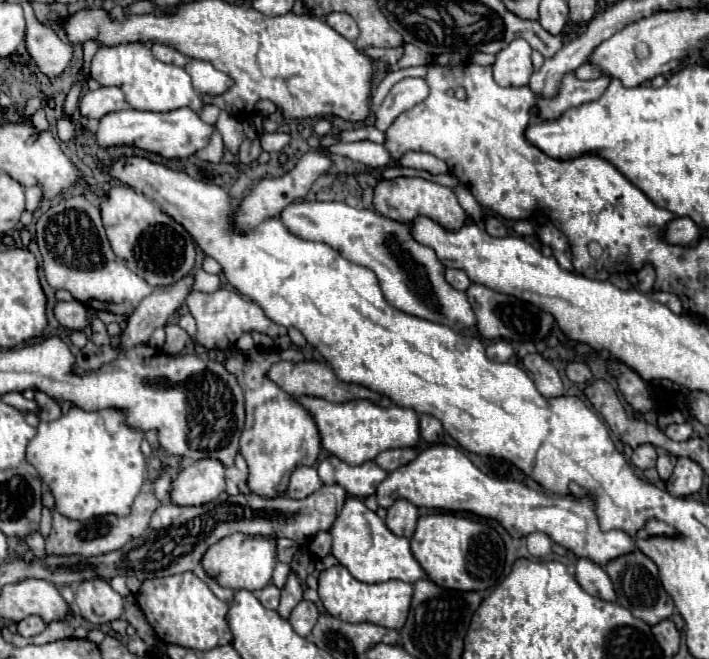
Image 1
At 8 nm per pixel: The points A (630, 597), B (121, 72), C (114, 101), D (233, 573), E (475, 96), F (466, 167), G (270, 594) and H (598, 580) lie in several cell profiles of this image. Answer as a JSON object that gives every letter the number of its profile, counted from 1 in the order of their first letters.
{"A":1,"B":2,"C":3,"D":4,"E":5,"F":5,"G":6,"H":7}

